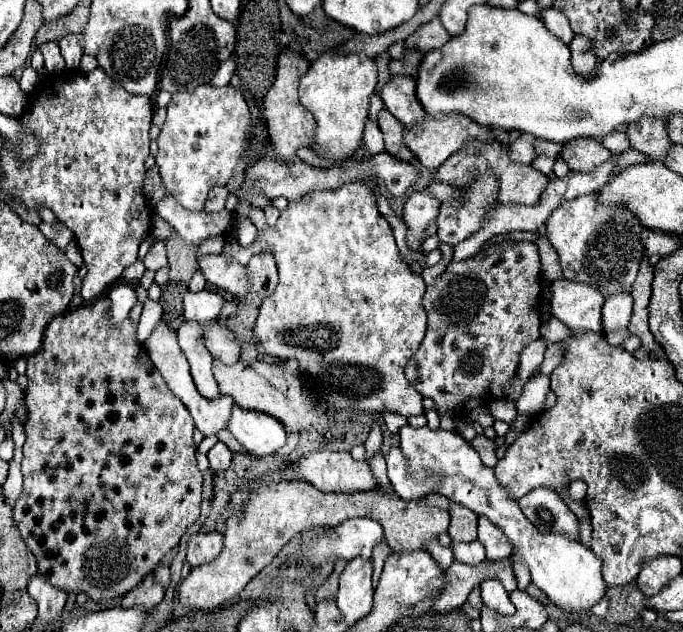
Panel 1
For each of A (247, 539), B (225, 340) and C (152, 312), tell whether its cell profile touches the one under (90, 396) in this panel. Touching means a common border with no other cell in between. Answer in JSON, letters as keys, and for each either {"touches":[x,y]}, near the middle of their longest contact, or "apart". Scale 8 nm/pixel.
{"A":"apart","B":"apart","C":{"touches":[136,334]}}

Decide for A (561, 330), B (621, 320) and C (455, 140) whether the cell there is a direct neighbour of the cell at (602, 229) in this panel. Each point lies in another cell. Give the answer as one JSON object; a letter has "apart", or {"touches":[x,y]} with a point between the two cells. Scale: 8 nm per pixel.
{"A":"apart","B":{"touches":[619,292]},"C":"apart"}

